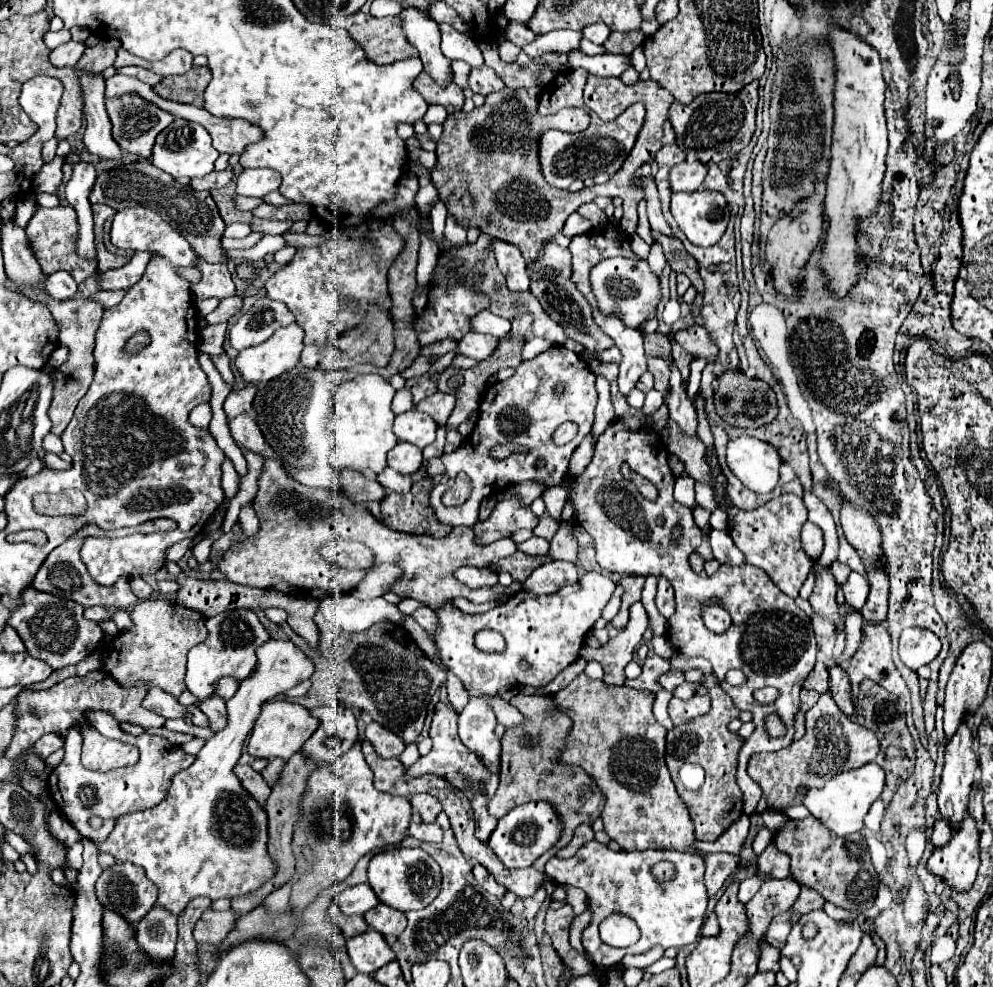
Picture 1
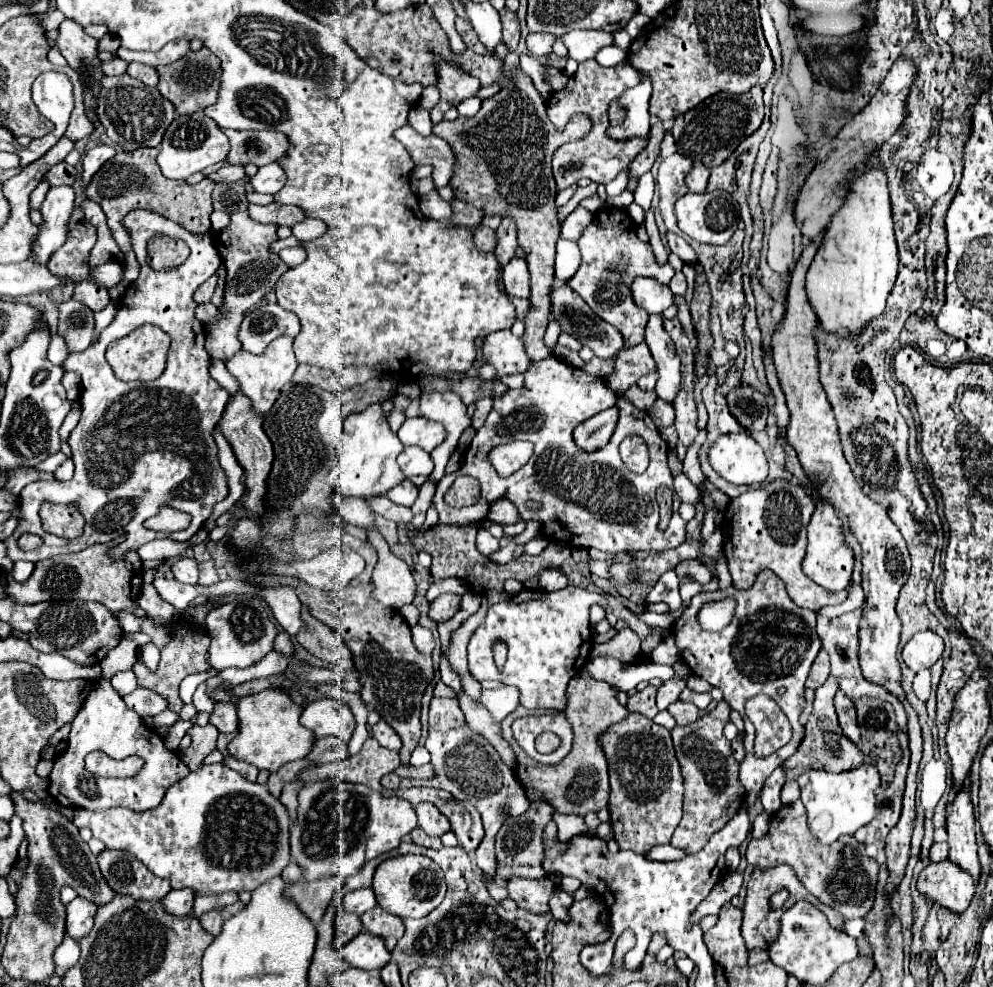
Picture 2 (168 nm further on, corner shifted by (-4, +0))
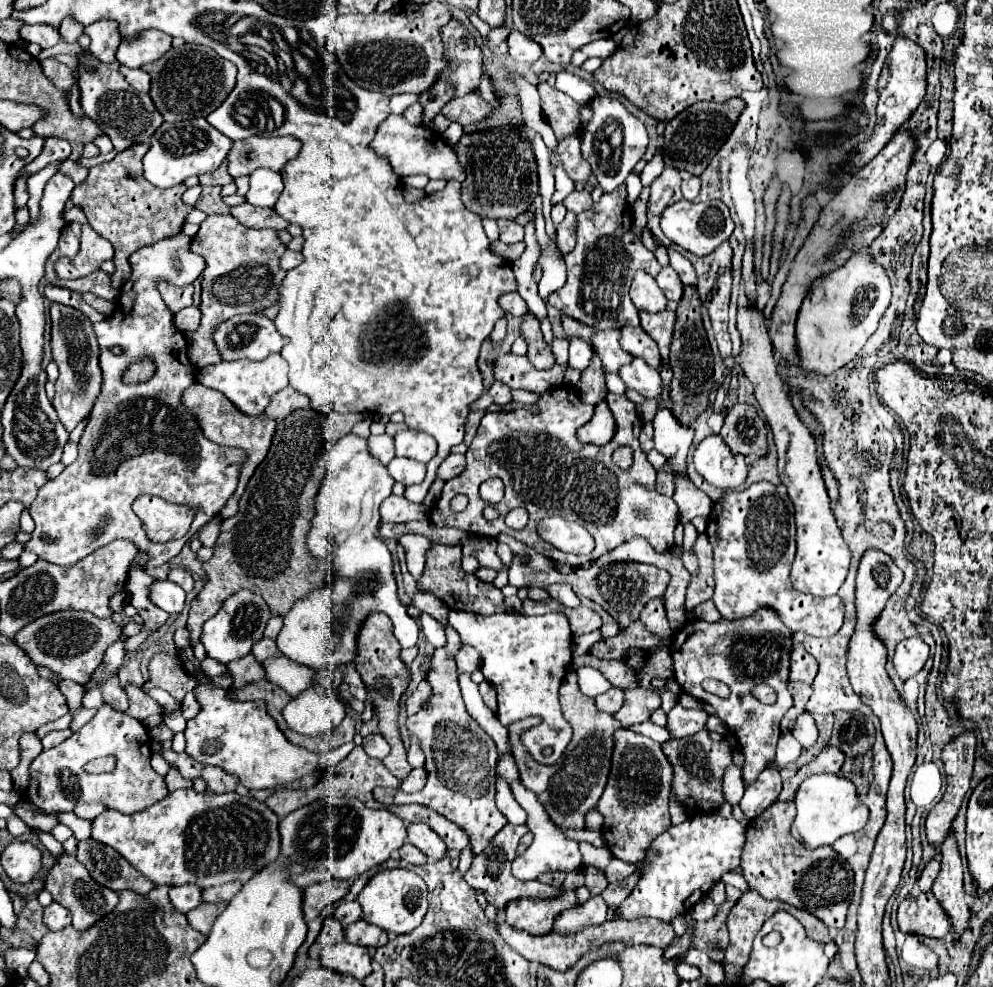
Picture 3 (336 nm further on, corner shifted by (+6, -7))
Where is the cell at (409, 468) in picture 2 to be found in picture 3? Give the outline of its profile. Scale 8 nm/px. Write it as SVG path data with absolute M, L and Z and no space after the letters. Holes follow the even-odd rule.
M394 458L386 468L396 482L402 482L406 486L420 484L426 476L426 466L422 462L408 460L408 458Z

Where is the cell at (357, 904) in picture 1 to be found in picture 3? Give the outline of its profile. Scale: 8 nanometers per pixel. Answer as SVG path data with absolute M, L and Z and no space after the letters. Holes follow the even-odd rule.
M342 902L336 910L334 910L334 918L342 924L342 926L350 926L352 922L360 920L362 908L358 902Z

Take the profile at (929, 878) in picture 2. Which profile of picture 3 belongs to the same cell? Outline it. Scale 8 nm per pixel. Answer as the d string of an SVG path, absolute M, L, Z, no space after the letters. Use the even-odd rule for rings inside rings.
M922 892L918 898L908 896L898 906L898 928L904 934L944 938L950 932L950 922L934 894Z

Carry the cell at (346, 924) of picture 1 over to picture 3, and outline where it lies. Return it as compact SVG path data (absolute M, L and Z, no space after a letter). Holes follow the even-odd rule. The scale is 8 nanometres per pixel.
M326 916L324 924L322 924L322 930L320 930L314 946L310 946L310 950L308 950L308 958L318 958L320 950L324 946L338 944L342 940L344 940L344 928L342 928L342 924L334 916Z

